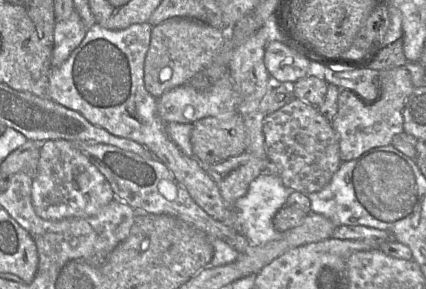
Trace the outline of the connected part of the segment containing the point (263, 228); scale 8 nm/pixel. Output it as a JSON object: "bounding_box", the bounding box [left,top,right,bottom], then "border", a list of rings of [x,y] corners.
{"bounding_box":[233,173,292,245],"border":[[[261,173],[249,185],[247,193],[238,198],[233,209],[240,215],[240,231],[253,245],[263,245],[280,239],[283,232],[279,232],[273,225],[274,215],[286,205],[292,189],[288,188],[277,173]]]}

